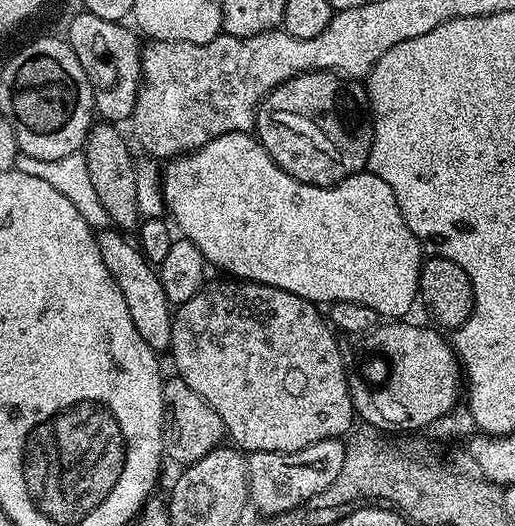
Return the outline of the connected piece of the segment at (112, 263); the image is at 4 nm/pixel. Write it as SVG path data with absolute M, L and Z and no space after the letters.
M115 228L99 230L97 234L97 248L101 252L101 260L105 268L109 268L109 276L117 280L117 288L121 288L121 296L125 296L125 308L129 308L129 317L137 328L141 340L149 344L156 352L166 351L171 345L171 320L173 307L165 296L165 288L161 288L159 271L148 262L138 245L131 242L126 233Z

